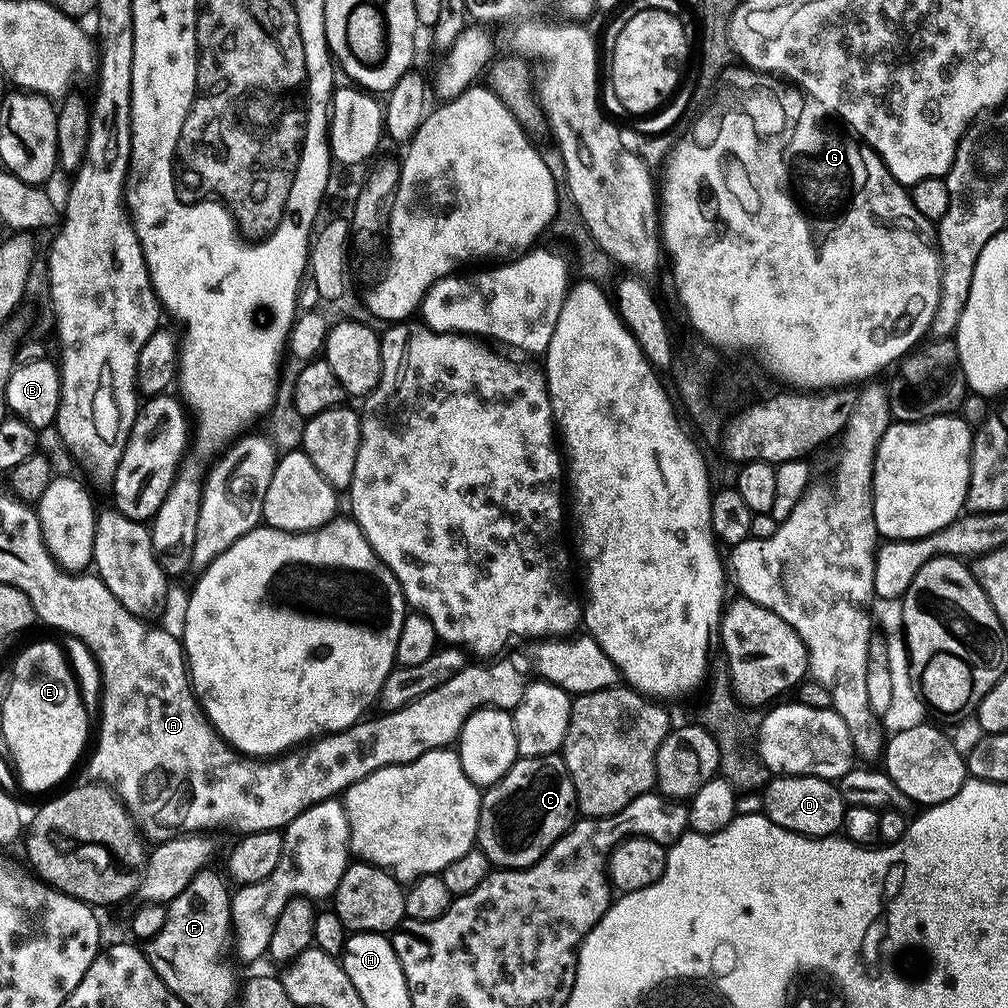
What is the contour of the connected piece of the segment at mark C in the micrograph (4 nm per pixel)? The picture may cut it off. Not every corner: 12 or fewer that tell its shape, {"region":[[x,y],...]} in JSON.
{"region":[[563,755],[520,756],[481,795],[476,844],[529,868],[572,829]]}

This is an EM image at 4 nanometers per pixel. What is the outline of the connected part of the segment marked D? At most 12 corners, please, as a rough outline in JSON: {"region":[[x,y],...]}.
{"region":[[776,774],[762,812],[803,836],[831,836],[846,803],[833,781]]}

